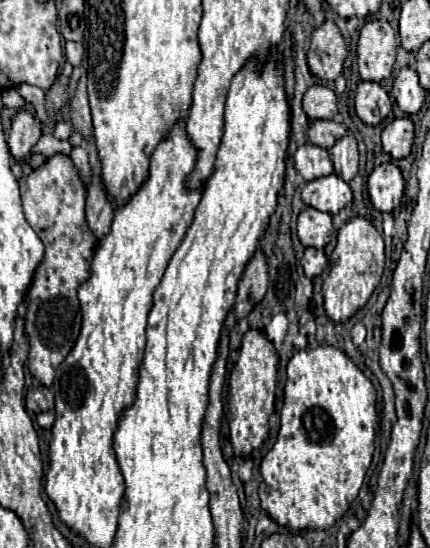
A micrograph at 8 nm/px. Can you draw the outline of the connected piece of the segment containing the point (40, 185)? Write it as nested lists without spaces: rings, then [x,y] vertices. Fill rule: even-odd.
[[[53,155],[51,159],[41,165],[41,169],[35,169],[31,175],[23,177],[19,181],[21,187],[21,199],[23,199],[23,211],[25,219],[33,227],[33,231],[39,235],[39,239],[45,245],[45,257],[41,265],[35,271],[31,289],[27,293],[29,299],[29,309],[25,317],[25,333],[29,337],[29,371],[31,375],[45,387],[53,383],[55,369],[57,365],[69,355],[73,349],[79,329],[81,329],[81,309],[77,301],[77,289],[89,279],[89,269],[93,261],[93,247],[95,247],[95,237],[87,229],[85,223],[85,187],[79,179],[79,171],[73,167],[69,157],[63,155]]]

